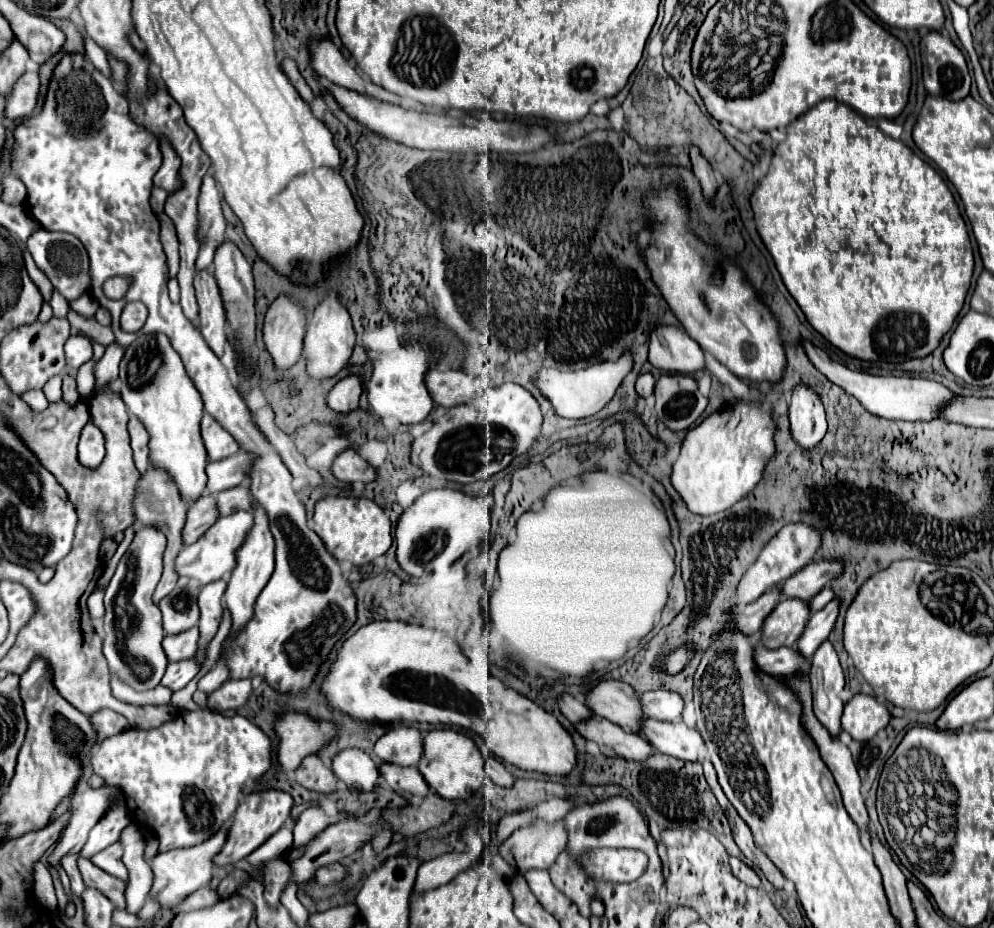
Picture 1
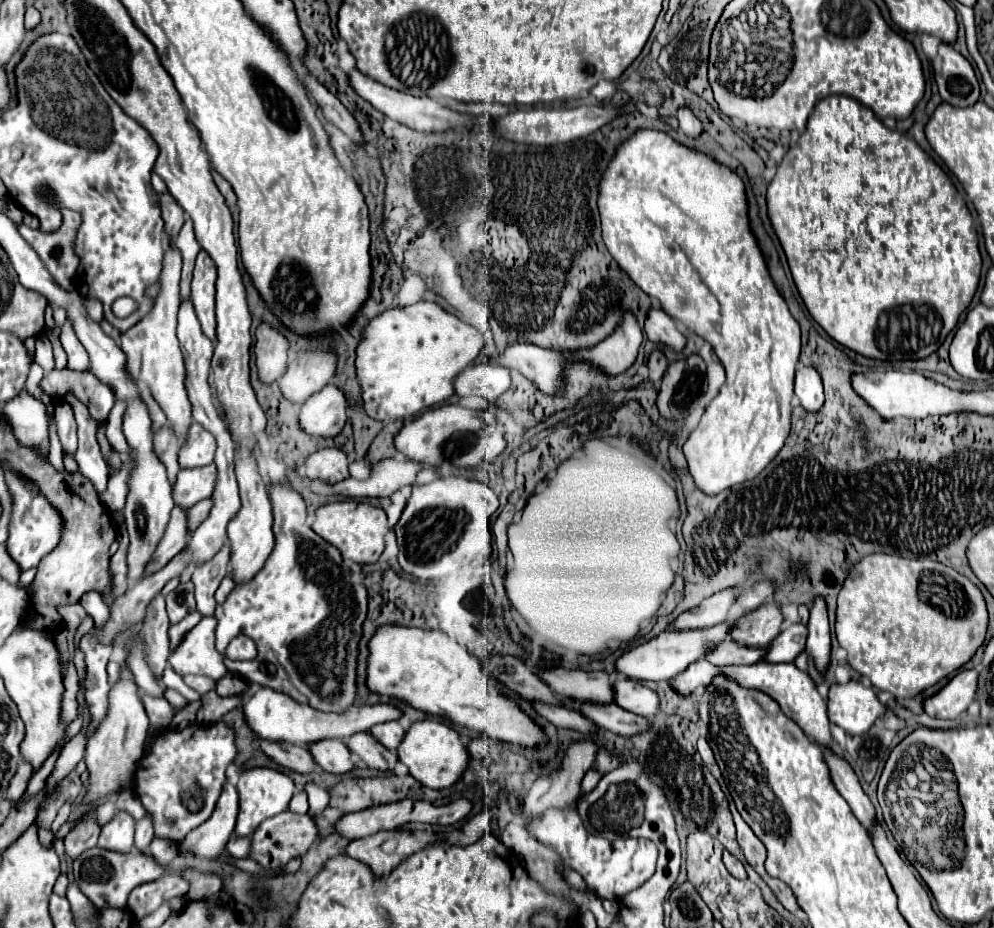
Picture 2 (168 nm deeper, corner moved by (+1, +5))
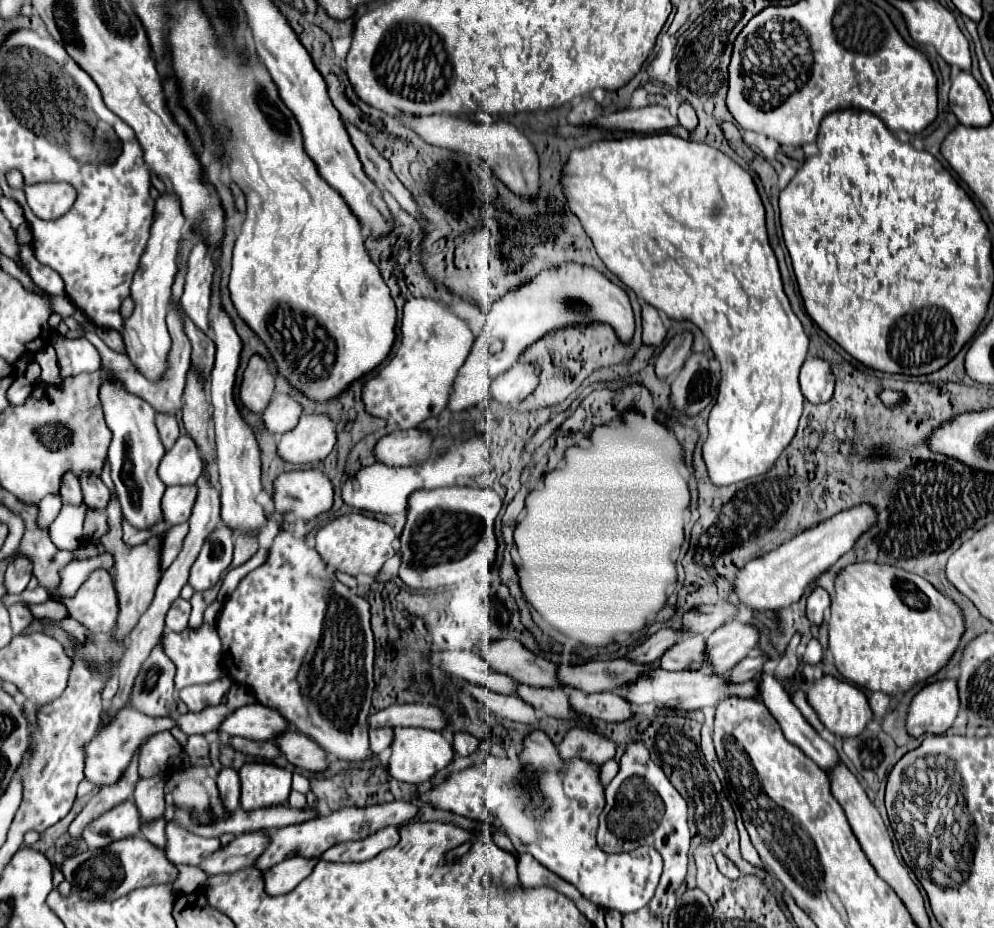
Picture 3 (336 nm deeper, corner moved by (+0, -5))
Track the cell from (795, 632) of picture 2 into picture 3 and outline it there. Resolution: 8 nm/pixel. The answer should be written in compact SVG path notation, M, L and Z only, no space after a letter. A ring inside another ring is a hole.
M757 655L757 657L745 657L737 667L735 673L729 675L733 683L745 683L753 677L759 677L763 673L763 665L769 661L767 655Z

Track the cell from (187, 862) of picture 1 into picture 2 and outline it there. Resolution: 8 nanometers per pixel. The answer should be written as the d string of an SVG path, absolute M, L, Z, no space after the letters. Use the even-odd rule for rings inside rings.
M226 781L214 813L200 827L190 831L190 835L182 841L182 847L192 849L202 859L216 859L224 851L224 845L234 831L236 815L238 791L230 781Z

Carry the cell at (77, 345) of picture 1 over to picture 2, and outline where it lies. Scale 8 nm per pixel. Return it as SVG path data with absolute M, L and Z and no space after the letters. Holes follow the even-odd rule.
M70 319L62 327L60 341L62 341L62 347L64 347L66 355L68 355L68 369L72 369L72 371L86 371L90 361L88 361L88 355L86 355L86 349L82 347L80 339L76 337L76 331L74 331Z

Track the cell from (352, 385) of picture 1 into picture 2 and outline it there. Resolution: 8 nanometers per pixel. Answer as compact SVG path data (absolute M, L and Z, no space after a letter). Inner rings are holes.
M326 385L318 395L312 395L298 413L300 431L310 437L336 437L346 425L346 397L334 387Z

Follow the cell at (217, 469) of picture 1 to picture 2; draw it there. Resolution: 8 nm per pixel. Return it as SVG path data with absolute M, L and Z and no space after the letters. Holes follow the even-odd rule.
M214 465L198 469L182 469L176 475L176 483L172 487L172 499L178 507L190 509L198 501L208 499L212 489L214 489Z

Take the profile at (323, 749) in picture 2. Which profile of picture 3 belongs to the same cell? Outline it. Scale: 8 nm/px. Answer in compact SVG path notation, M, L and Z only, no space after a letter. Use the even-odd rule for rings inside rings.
M285 733L275 741L283 753L283 757L293 763L299 769L311 771L311 773L321 773L329 769L327 753L315 745L309 737L303 737L301 733Z

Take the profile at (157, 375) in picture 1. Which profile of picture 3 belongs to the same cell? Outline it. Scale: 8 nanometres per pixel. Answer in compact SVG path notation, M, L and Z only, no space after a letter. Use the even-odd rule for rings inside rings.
M167 191L155 201L155 221L151 225L151 237L147 241L147 249L141 257L141 267L135 273L131 285L131 297L135 299L135 311L129 319L125 319L123 339L127 357L137 367L137 371L147 377L149 381L161 381L163 373L169 369L169 351L171 351L171 337L165 325L165 317L171 305L171 293L177 273L177 251L179 239L183 237L185 217L179 209L175 193Z

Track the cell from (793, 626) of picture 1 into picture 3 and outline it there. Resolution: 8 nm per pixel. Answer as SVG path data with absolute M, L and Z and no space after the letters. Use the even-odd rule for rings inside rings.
M727 621L707 639L707 653L713 673L731 671L759 645L759 629L739 621Z

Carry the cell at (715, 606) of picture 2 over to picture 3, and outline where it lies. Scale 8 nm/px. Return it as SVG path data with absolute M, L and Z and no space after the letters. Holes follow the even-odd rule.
M669 627L669 629L661 629L655 635L651 635L647 641L643 641L641 645L637 645L633 651L627 653L627 659L635 661L635 663L653 663L659 657L663 657L663 653L679 643L683 639L685 633L679 633L679 629Z

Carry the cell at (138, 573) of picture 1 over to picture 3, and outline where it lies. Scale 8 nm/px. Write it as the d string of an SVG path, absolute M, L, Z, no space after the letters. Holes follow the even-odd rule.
M105 373L107 377L103 379L103 385L99 389L99 399L103 405L107 427L113 433L107 455L111 461L111 477L117 489L117 497L123 507L123 517L135 529L153 529L159 521L163 521L161 499L165 493L165 485L157 475L159 461L163 459L165 449L155 427L155 409L141 397L129 393L115 373Z

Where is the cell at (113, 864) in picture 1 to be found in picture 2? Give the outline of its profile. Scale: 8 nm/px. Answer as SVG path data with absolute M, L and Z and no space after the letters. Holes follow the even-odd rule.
M118 811L108 823L102 825L98 847L122 853L130 851L134 847L134 825L136 821L126 811Z

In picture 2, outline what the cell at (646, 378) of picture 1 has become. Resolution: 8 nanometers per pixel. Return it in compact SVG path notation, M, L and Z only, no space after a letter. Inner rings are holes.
M654 349L652 355L650 355L650 359L648 359L650 379L652 379L654 383L658 383L658 381L662 379L662 375L664 375L666 367L668 367L668 359L666 359L666 355L664 355L660 349Z

